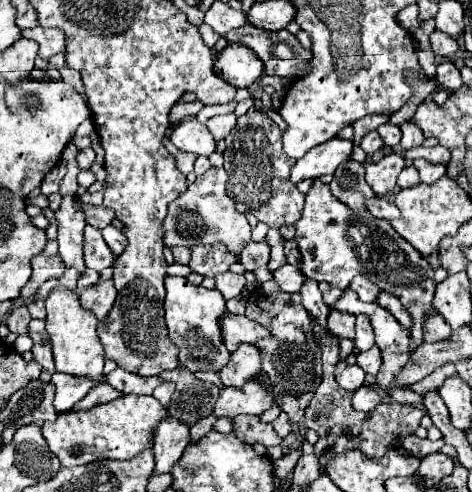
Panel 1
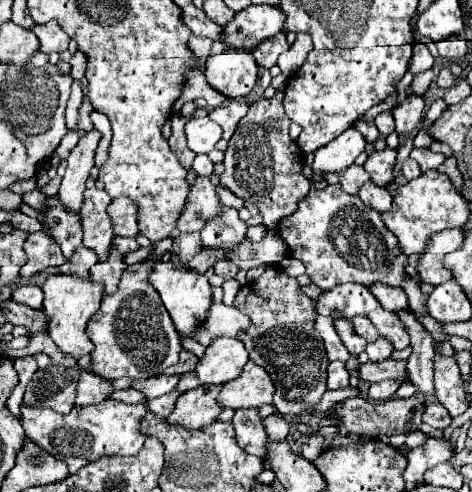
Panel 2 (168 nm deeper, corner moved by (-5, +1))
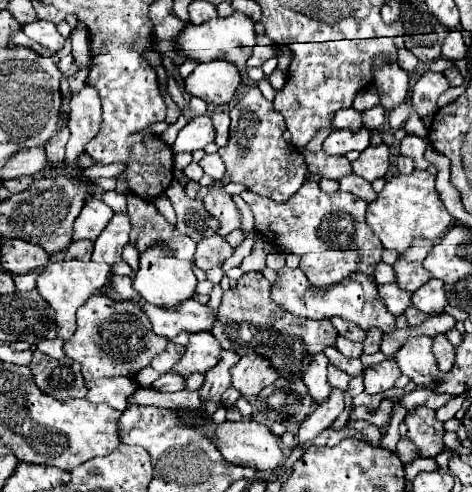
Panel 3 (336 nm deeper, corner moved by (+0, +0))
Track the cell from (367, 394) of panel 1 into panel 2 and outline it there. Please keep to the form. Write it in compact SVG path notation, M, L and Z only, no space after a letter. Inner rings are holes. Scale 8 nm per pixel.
M381 381L381 383L373 383L369 387L369 399L373 401L381 401L381 399L389 399L395 395L395 391L399 389L401 381Z

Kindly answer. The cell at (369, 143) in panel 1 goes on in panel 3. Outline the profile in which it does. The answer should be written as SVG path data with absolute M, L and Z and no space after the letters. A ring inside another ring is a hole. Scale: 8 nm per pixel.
M354 108L340 110L340 114L336 114L336 118L334 118L334 126L356 132L356 130L362 128L362 116L360 116L360 112L356 112Z

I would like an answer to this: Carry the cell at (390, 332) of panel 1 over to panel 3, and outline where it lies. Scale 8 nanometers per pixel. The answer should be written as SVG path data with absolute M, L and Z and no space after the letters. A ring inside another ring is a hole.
M282 268L278 272L280 280L278 284L272 284L272 298L282 310L288 310L290 314L302 316L302 318L312 318L312 320L324 320L324 318L334 318L340 316L348 322L354 322L362 326L364 330L368 328L380 328L382 332L394 332L396 330L396 318L384 310L384 304L380 302L376 294L376 282L364 278L364 274L352 274L344 278L344 282L330 286L322 292L322 288L310 286L306 280L304 272L300 268Z

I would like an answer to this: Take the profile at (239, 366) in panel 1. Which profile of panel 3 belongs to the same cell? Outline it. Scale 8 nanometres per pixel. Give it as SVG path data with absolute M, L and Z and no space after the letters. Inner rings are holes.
M212 332L192 334L182 360L172 368L172 372L182 378L188 378L196 372L204 374L220 362L220 352L222 346Z

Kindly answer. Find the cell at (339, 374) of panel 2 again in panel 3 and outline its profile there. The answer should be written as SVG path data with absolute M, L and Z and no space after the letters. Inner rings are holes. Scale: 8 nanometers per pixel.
M316 354L310 362L310 368L304 372L304 384L316 404L324 402L332 392L332 386L328 384L326 378L326 368L328 368L328 358L324 354Z

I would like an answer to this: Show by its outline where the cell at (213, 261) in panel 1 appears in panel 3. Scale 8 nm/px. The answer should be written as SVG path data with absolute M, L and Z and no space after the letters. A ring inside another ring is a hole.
M216 182L212 186L212 192L204 198L206 212L220 222L220 228L216 230L218 236L226 238L232 230L238 230L242 224L240 210L232 202L232 198L222 190L222 182Z

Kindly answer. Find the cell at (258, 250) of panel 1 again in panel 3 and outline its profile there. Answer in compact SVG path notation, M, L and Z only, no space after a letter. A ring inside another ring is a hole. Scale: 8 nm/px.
M208 236L208 238L198 242L194 258L196 258L196 266L200 270L210 270L210 268L222 266L222 262L226 258L230 258L232 254L234 254L234 250L232 250L232 246L224 238Z

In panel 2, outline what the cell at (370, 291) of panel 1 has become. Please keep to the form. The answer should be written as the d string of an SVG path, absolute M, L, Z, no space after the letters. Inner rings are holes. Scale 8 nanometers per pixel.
M373 283L369 285L369 291L377 297L377 301L381 303L381 307L385 311L403 311L409 309L409 299L405 297L405 291L401 287L391 287L385 283Z

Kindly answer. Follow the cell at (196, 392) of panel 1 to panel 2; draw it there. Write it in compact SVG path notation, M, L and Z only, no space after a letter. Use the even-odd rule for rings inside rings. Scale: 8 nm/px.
M181 351L179 353L179 363L177 365L173 365L173 367L169 367L169 369L165 369L165 373L167 375L181 375L181 373L187 373L187 371L193 371L195 369L195 363L197 363L197 357L191 353L191 351Z

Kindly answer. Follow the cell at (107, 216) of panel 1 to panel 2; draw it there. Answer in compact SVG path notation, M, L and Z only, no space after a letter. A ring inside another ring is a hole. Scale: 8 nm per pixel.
M127 197L113 199L113 203L109 205L107 211L113 219L115 235L119 235L119 237L137 237L139 235L137 205L133 205L133 201L129 201Z

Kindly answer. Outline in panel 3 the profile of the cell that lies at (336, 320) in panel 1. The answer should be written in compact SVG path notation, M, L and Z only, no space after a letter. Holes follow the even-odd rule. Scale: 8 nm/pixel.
M338 336L336 348L348 358L360 358L360 354L362 354L362 342L352 342L352 340L344 338L344 336Z

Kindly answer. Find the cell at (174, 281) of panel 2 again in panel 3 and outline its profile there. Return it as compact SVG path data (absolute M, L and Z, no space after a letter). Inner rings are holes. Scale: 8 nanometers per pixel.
M154 244L148 252L140 254L140 268L134 276L134 290L146 302L160 306L160 308L166 308L166 310L174 310L182 302L190 300L196 294L196 284L198 284L198 278L192 272L190 260L176 260L168 246Z

